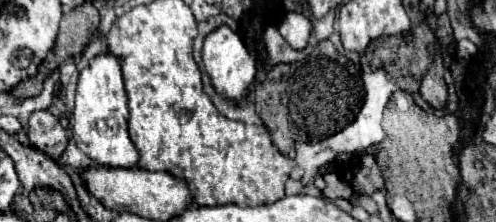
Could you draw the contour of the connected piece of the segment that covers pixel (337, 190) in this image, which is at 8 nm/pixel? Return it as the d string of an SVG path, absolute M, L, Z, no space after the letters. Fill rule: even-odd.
M330 172L324 176L326 180L326 188L324 188L324 196L328 200L334 200L334 198L346 198L350 200L354 190L350 190L350 184L346 184L344 180L340 180L340 176L336 172Z

